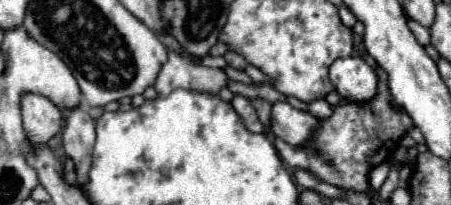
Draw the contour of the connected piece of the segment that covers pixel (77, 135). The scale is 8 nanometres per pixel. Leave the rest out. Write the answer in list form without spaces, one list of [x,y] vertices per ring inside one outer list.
[[[78,106],[74,110],[68,110],[68,122],[62,134],[64,152],[70,160],[74,160],[78,188],[84,188],[88,184],[88,172],[92,166],[92,148],[96,142],[94,134],[94,120],[84,110],[84,106]]]

